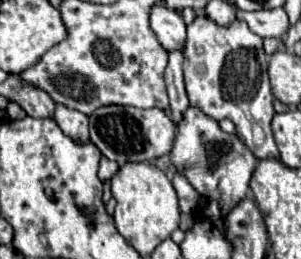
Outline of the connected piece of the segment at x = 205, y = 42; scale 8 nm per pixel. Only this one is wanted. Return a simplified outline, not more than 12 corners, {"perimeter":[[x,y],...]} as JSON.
{"perimeter":[[246,22],[188,26],[190,106],[280,156],[268,58]]}

